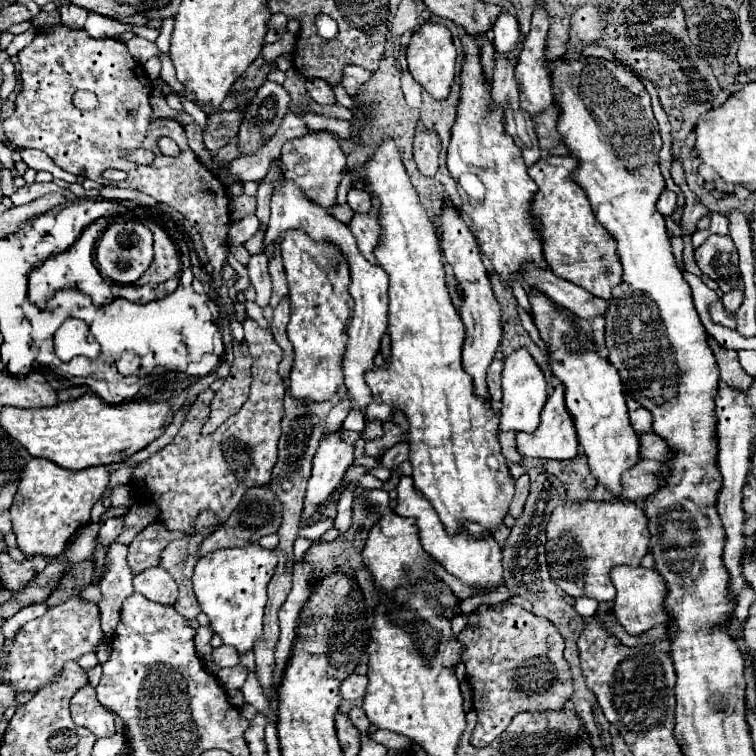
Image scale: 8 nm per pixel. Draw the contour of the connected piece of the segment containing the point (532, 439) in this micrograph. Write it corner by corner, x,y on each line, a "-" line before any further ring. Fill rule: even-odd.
563,384
555,386
555,390
551,392
551,396
545,402
545,408
541,412
541,422
537,426
535,432
527,434
527,432
519,432
515,436
515,448
521,456
525,458
555,458
555,460
569,460
575,458
579,454
579,442
577,442
577,432
571,420
571,414
565,408
565,400
563,400

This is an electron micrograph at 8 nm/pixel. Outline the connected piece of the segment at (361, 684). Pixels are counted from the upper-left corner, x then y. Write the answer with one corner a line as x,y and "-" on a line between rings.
351,674
341,684
341,696
345,700
363,698
365,696
365,690
367,690
367,676
359,676
359,674

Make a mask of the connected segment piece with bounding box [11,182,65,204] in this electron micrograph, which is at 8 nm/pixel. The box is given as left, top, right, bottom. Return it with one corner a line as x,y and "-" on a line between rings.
49,182
49,184
33,184
33,186
23,186
23,188
17,188
15,194
11,196
11,202
13,204
25,204
25,202
31,202
43,194
49,194
49,192
65,192
63,188
59,188
57,184

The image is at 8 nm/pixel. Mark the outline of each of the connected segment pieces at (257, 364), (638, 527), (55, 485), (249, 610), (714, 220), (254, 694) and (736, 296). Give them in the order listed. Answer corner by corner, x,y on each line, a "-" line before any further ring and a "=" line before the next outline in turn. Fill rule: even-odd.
267,330
263,338
247,336
247,342
249,354
253,358
253,382
251,394
243,408
233,414
215,434
201,436
201,428
209,416
209,400
213,398
213,390
207,388
191,406
187,420
175,440
149,460
133,468
133,478
141,500
153,502
159,508
159,520
169,530
191,534
193,520
203,510
213,510
215,516
225,522
245,496
247,488
263,486
271,480
271,470
277,460
277,442
281,436
283,418
285,384
277,372
283,352
273,340
271,330
=
579,500
571,504
557,506
547,522
547,564
549,574
555,580
559,588
563,588
573,598
595,598
599,602
615,600
615,586
609,578
611,566
627,564
627,566
639,566
643,556
649,552
649,530
647,530
647,518
643,508
639,508
631,500
=
31,458
23,470
17,494
11,504
13,532
17,534
19,550
25,556
45,556
57,558
71,536
89,524
91,508
101,498
109,484
109,472
105,466
85,468
83,472
71,472
59,468
51,460
=
259,542
241,548
221,548
197,562
193,574
193,588
201,610
209,616
211,628
221,636
223,644
233,644
239,654
253,648
255,640
263,634
263,610
267,602
267,584
275,572
273,550
263,548
=
709,214
709,218
711,218
709,234
729,234
728,220
723,216
723,214
=
249,672
249,676
247,676
241,692
245,696
245,702
249,702
251,706
255,706
259,712
267,714
269,718
275,716
275,712
271,712
271,708
269,708
269,700
263,696
263,690
259,688
259,678
255,676
255,672
=
741,290
727,292
721,300
723,300
723,304
725,304
725,308
727,308
729,312
735,312
735,310
741,306
741,302
743,302
743,292
741,292

